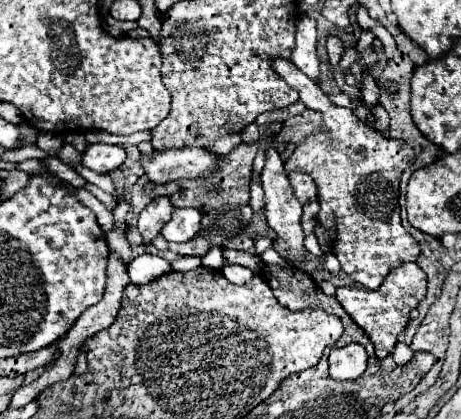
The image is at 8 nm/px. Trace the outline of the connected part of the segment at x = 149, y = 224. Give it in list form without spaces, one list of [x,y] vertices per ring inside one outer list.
[[[161,195],[161,197],[155,197],[139,215],[139,221],[137,221],[137,229],[145,241],[145,245],[149,245],[161,231],[161,227],[169,221],[171,217],[171,211],[173,211],[173,205],[171,205],[171,199],[167,195]]]

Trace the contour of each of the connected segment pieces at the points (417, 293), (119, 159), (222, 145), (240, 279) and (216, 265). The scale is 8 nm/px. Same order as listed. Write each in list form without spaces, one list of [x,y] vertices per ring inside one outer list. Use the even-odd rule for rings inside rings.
[[[401,263],[393,269],[393,273],[387,275],[387,279],[381,283],[379,289],[369,291],[363,287],[339,287],[335,297],[341,303],[341,307],[351,315],[351,319],[367,333],[371,343],[375,345],[377,357],[387,357],[395,343],[399,333],[405,329],[409,323],[411,311],[419,305],[419,301],[425,297],[427,291],[427,277],[425,273],[417,267],[417,263]]]
[[[93,143],[83,151],[83,167],[95,171],[95,173],[109,173],[117,167],[121,167],[125,161],[125,149],[119,145],[107,145],[107,143]]]
[[[231,133],[229,137],[223,137],[221,141],[217,141],[215,145],[207,145],[205,149],[213,149],[215,153],[219,151],[221,155],[225,155],[225,153],[231,153],[231,149],[235,149],[237,145],[241,145],[243,143],[243,139],[241,139],[241,135],[239,133]]]
[[[225,265],[223,269],[221,269],[221,273],[231,281],[231,283],[237,283],[237,285],[241,285],[241,283],[245,283],[245,281],[249,281],[251,277],[253,277],[253,271],[249,271],[247,267],[243,267],[243,265]]]
[[[211,249],[209,253],[202,257],[202,265],[210,269],[221,269],[221,265],[223,265],[221,249]]]

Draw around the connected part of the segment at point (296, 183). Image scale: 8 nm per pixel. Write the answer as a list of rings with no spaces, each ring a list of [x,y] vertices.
[[[289,173],[289,181],[291,181],[291,187],[295,191],[295,197],[299,199],[301,205],[317,199],[317,187],[315,187],[315,183],[313,183],[313,179],[309,175]]]

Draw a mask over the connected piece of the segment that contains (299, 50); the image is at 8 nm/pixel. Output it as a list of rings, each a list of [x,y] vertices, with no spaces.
[[[301,17],[297,23],[295,49],[293,49],[291,59],[305,75],[319,75],[319,83],[321,83],[323,77],[319,69],[319,57],[315,53],[315,43],[317,43],[315,21],[309,17]]]

